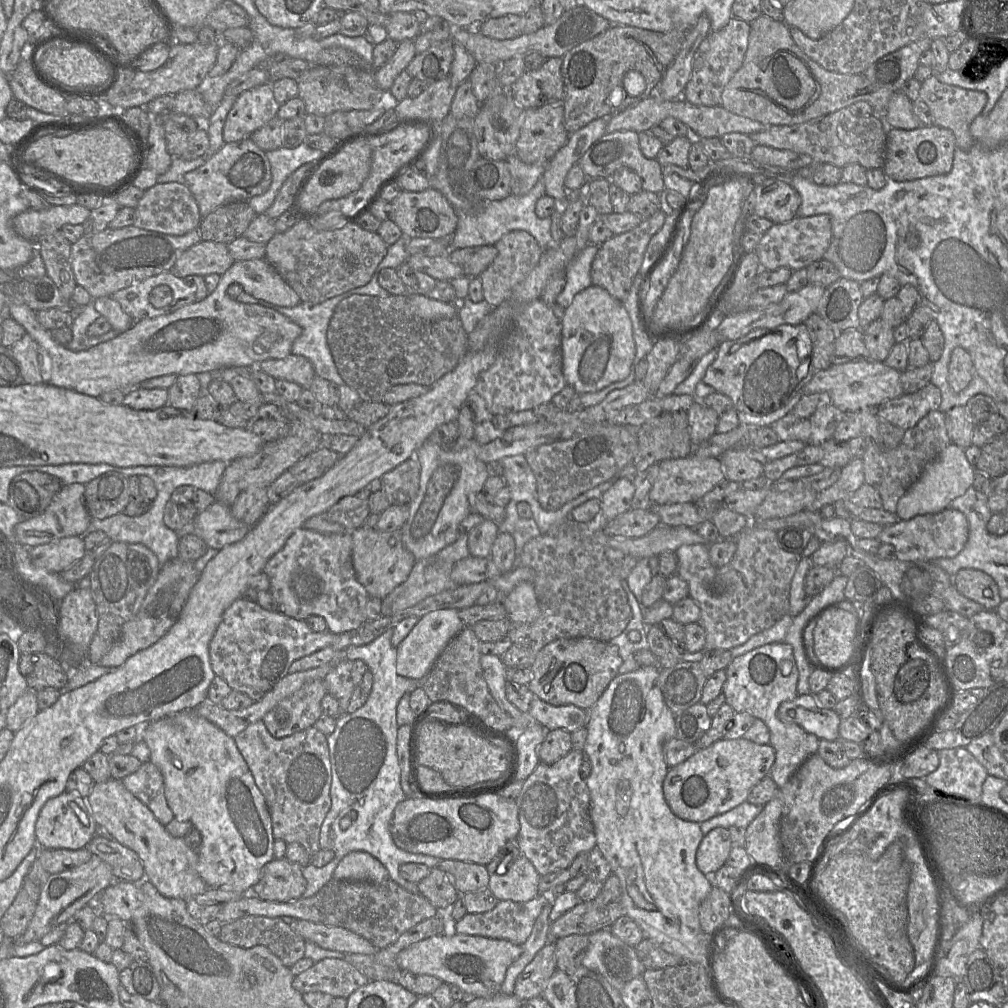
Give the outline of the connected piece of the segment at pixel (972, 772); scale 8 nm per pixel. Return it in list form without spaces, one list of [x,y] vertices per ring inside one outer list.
[[[956,747],[938,751],[938,768],[924,777],[932,788],[980,801],[982,785],[988,772],[965,748]]]

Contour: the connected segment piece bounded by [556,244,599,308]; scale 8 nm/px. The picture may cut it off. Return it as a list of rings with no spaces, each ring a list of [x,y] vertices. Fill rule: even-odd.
[[[588,244],[567,265],[565,269],[566,284],[556,299],[556,304],[567,308],[575,295],[592,285],[591,265],[598,251],[594,244]]]

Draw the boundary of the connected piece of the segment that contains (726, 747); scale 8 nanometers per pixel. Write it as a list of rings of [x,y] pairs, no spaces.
[[[744,738],[721,739],[670,768],[663,781],[663,794],[671,811],[677,817],[690,822],[702,823],[746,801],[750,790],[769,774],[774,761],[775,750],[769,744],[760,745]]]

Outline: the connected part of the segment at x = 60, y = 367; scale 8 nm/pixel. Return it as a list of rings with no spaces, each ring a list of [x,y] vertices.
[[[261,258],[235,261],[220,276],[216,289],[205,299],[185,305],[166,315],[135,321],[131,328],[119,333],[115,338],[79,352],[72,351],[55,341],[50,334],[51,330],[45,329],[39,323],[36,311],[27,305],[10,302],[9,310],[10,317],[24,327],[26,333],[51,359],[51,375],[45,384],[99,398],[106,392],[135,388],[141,382],[158,376],[199,374],[237,366],[257,367],[264,360],[282,359],[291,354],[293,342],[302,333],[301,327],[276,310],[231,299],[227,294],[227,288],[232,283],[240,284],[245,293],[278,306],[295,307],[301,302],[299,295],[286,283],[277,270],[266,258]]]

